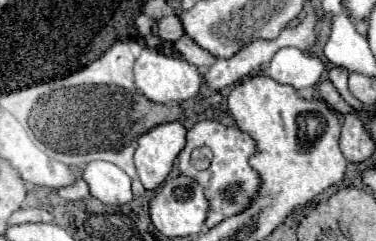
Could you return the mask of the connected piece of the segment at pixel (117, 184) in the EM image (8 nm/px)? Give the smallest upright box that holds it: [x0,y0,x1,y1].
[81,162,133,204]

